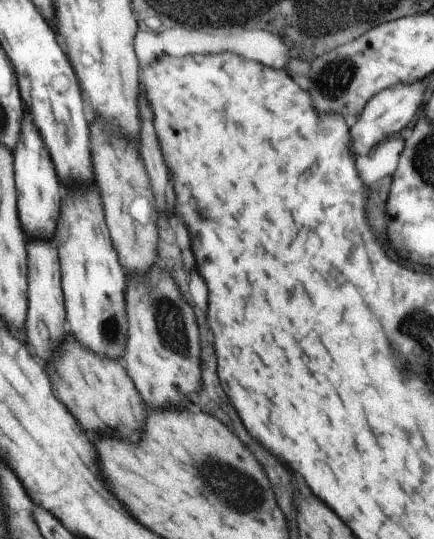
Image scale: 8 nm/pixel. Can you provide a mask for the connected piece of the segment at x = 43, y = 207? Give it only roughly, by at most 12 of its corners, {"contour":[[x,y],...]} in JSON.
{"contour":[[30,116],[16,148],[26,236],[52,238],[62,190]]}

